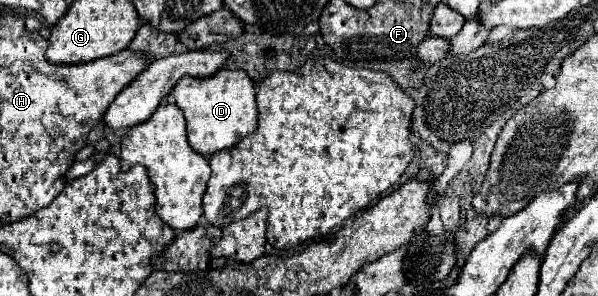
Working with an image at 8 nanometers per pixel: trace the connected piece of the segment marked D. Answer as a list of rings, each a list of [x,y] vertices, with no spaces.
[[[220,68],[216,74],[208,78],[188,78],[184,76],[174,86],[176,104],[182,108],[186,116],[186,130],[190,146],[204,156],[212,156],[218,150],[230,148],[242,136],[254,132],[258,128],[258,104],[254,98],[254,82],[252,78],[236,68]]]

